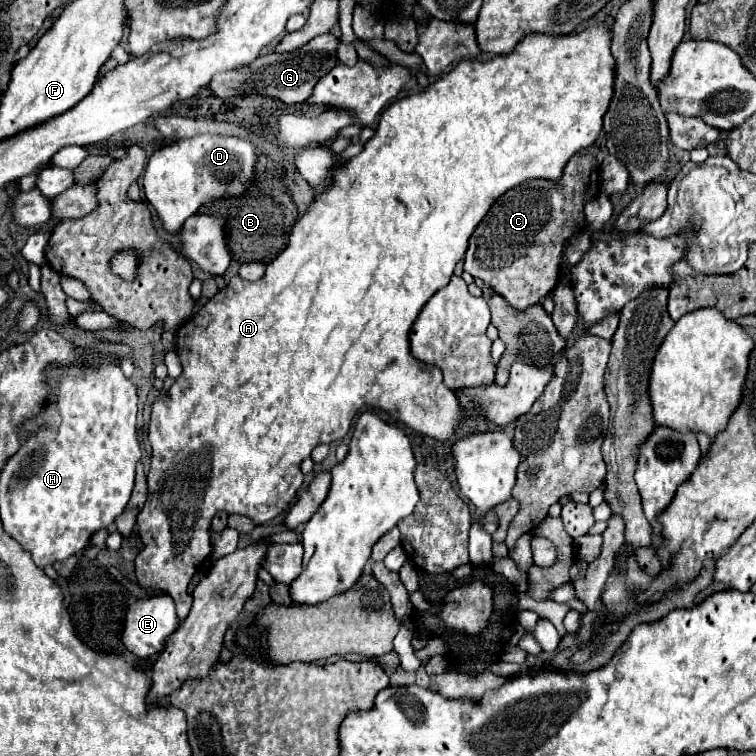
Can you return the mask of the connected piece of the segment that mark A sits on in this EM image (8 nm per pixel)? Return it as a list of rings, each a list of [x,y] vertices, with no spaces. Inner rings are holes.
[[[600,22],[582,32],[572,32],[570,36],[546,36],[546,34],[532,32],[524,36],[524,40],[520,40],[520,44],[510,54],[494,56],[488,60],[462,60],[428,88],[412,96],[400,98],[384,110],[384,114],[380,116],[376,134],[366,142],[364,150],[358,156],[354,156],[342,168],[338,168],[338,172],[334,174],[334,184],[326,192],[322,192],[312,202],[308,214],[294,224],[288,238],[288,246],[280,252],[280,256],[276,256],[274,262],[268,264],[266,276],[256,282],[248,282],[240,276],[234,276],[224,290],[216,292],[202,306],[196,318],[188,320],[178,330],[176,344],[178,344],[178,356],[182,360],[184,372],[172,384],[168,396],[158,398],[156,404],[152,406],[152,420],[148,428],[148,438],[154,450],[152,466],[148,474],[152,512],[150,512],[150,506],[146,504],[144,510],[138,514],[138,528],[140,528],[142,542],[146,546],[144,552],[148,552],[150,544],[154,544],[154,562],[148,564],[150,560],[146,562],[138,560],[136,564],[138,584],[146,588],[158,588],[170,594],[174,602],[186,602],[190,606],[192,596],[188,594],[188,582],[196,574],[198,566],[212,552],[212,546],[210,546],[212,516],[220,510],[226,510],[230,514],[244,514],[252,518],[254,524],[264,524],[276,518],[278,514],[282,514],[284,508],[290,504],[290,500],[296,496],[298,488],[302,486],[304,480],[300,468],[302,460],[310,456],[318,444],[332,444],[344,438],[346,432],[350,430],[352,418],[364,404],[372,404],[386,410],[396,420],[402,420],[406,426],[430,438],[436,438],[442,442],[452,438],[452,434],[462,422],[462,412],[458,408],[456,394],[444,384],[442,372],[436,366],[418,362],[410,354],[410,344],[408,344],[410,328],[416,316],[420,314],[420,308],[424,308],[424,304],[428,302],[428,298],[438,288],[444,288],[444,284],[450,282],[456,262],[466,252],[468,236],[472,236],[476,224],[480,224],[480,220],[488,214],[488,208],[494,204],[494,200],[504,192],[508,192],[510,188],[514,188],[516,184],[522,184],[524,180],[532,180],[532,178],[560,180],[570,156],[596,142],[602,130],[602,118],[614,96],[614,80],[616,80],[616,62],[610,50],[610,28],[606,26],[606,22]]]

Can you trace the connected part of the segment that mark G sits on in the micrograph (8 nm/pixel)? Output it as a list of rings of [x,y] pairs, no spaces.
[[[322,34],[310,40],[306,46],[284,52],[284,54],[264,54],[258,56],[252,64],[234,68],[230,72],[222,72],[214,76],[208,84],[208,90],[218,98],[232,98],[232,96],[246,96],[246,94],[262,94],[284,104],[302,104],[312,94],[314,84],[336,66],[336,50],[338,40],[332,34]]]

